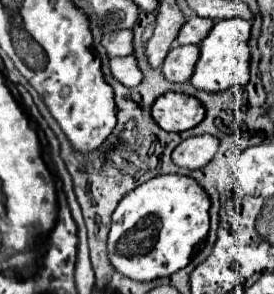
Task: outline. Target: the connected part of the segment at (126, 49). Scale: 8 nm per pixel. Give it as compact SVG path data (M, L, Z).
M132 29L106 33L106 35L102 37L102 45L104 45L108 57L130 55L130 53L132 53Z

